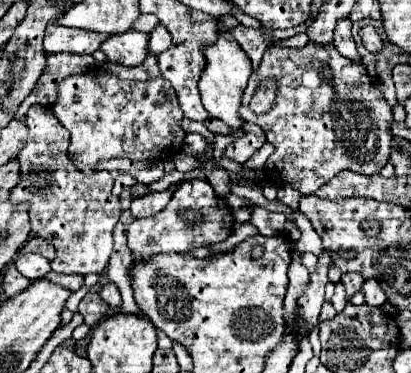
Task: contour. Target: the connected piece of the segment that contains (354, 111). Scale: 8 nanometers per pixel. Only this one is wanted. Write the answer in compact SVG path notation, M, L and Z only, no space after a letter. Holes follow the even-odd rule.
M308 43L302 49L272 47L256 69L256 83L250 81L244 91L240 119L260 125L266 141L274 145L274 153L264 167L266 181L276 185L286 183L300 195L312 195L344 169L374 175L388 163L392 109L384 95L376 91L364 67L342 57L332 43ZM264 75L274 75L284 83L280 83L276 107L266 115L254 115L248 103L256 91L256 83Z

